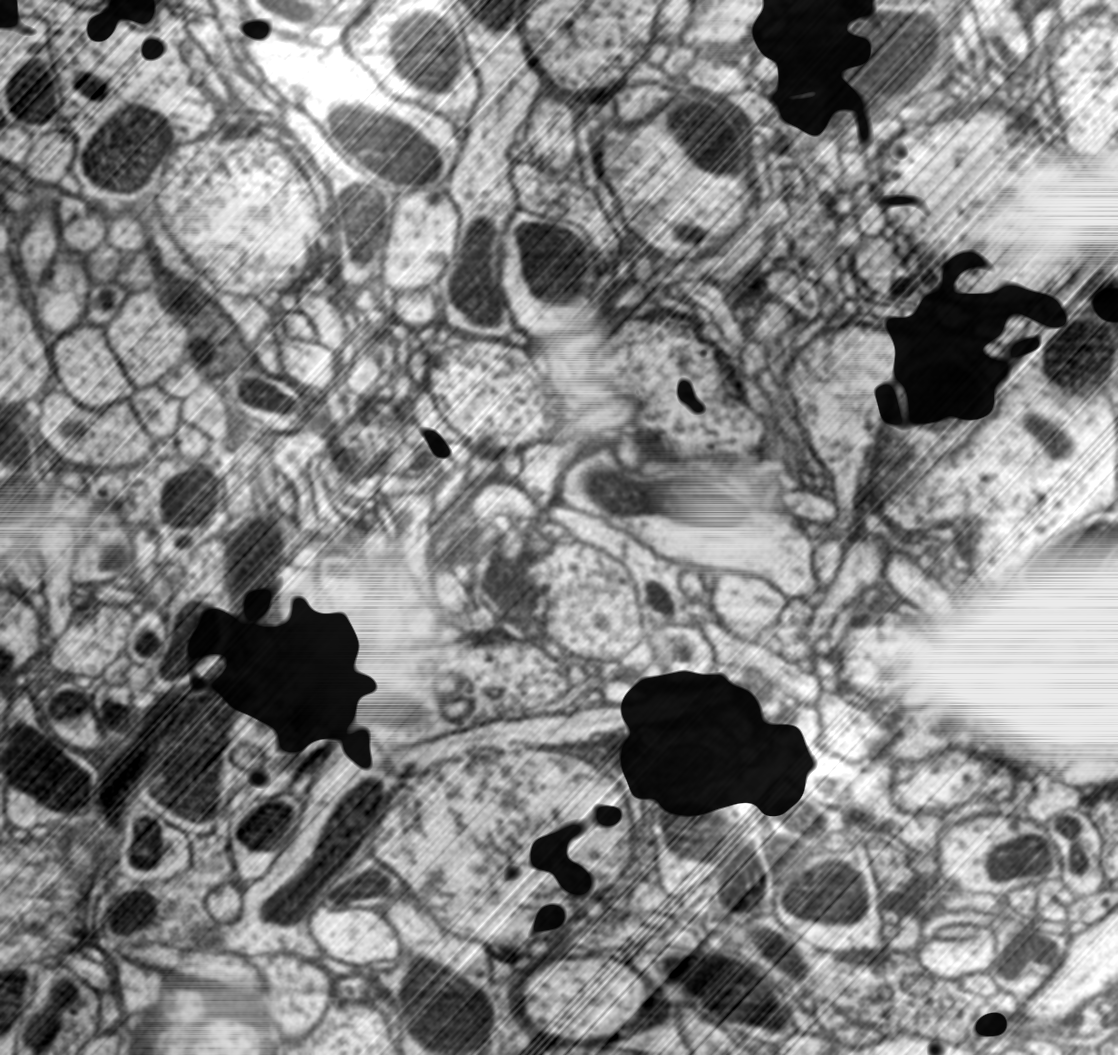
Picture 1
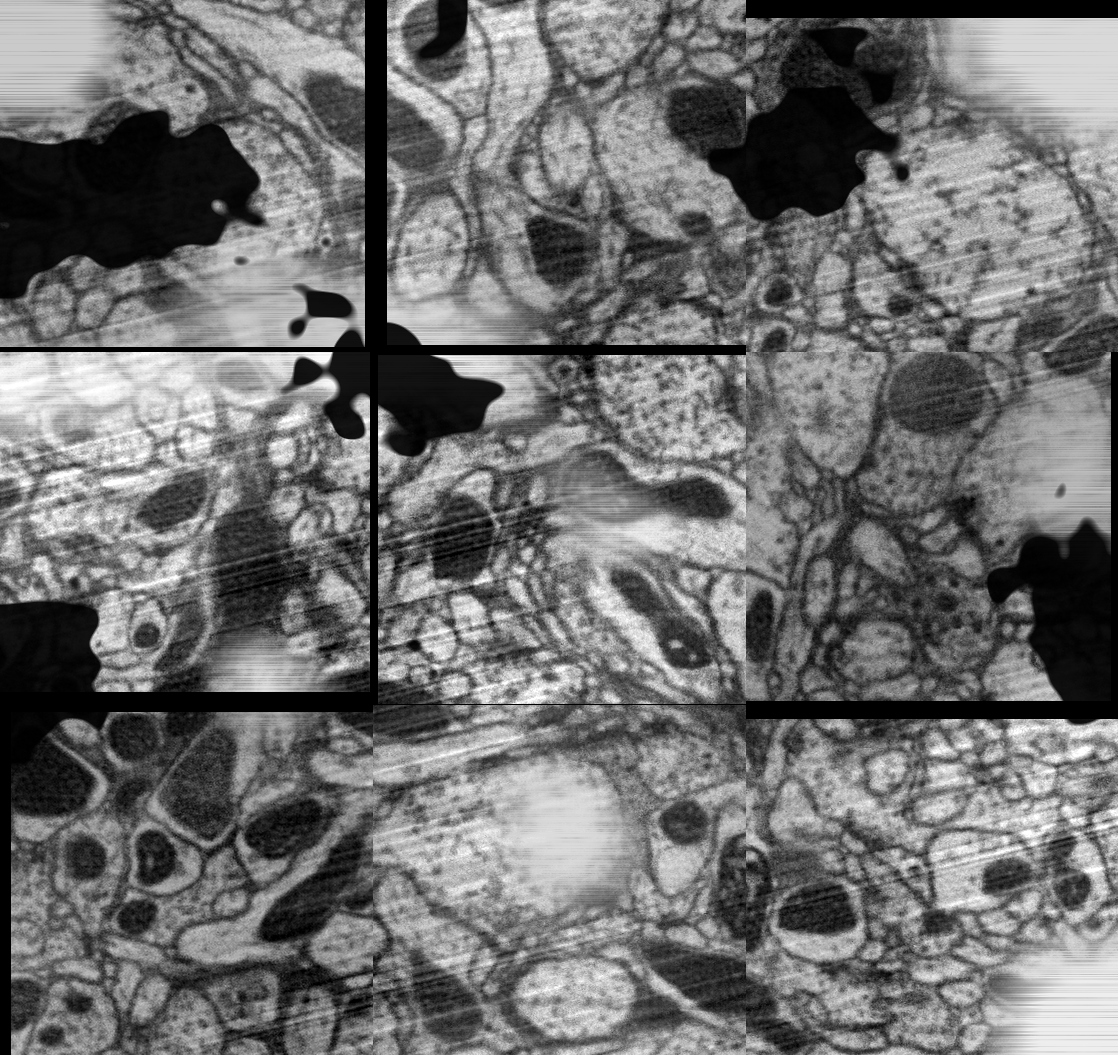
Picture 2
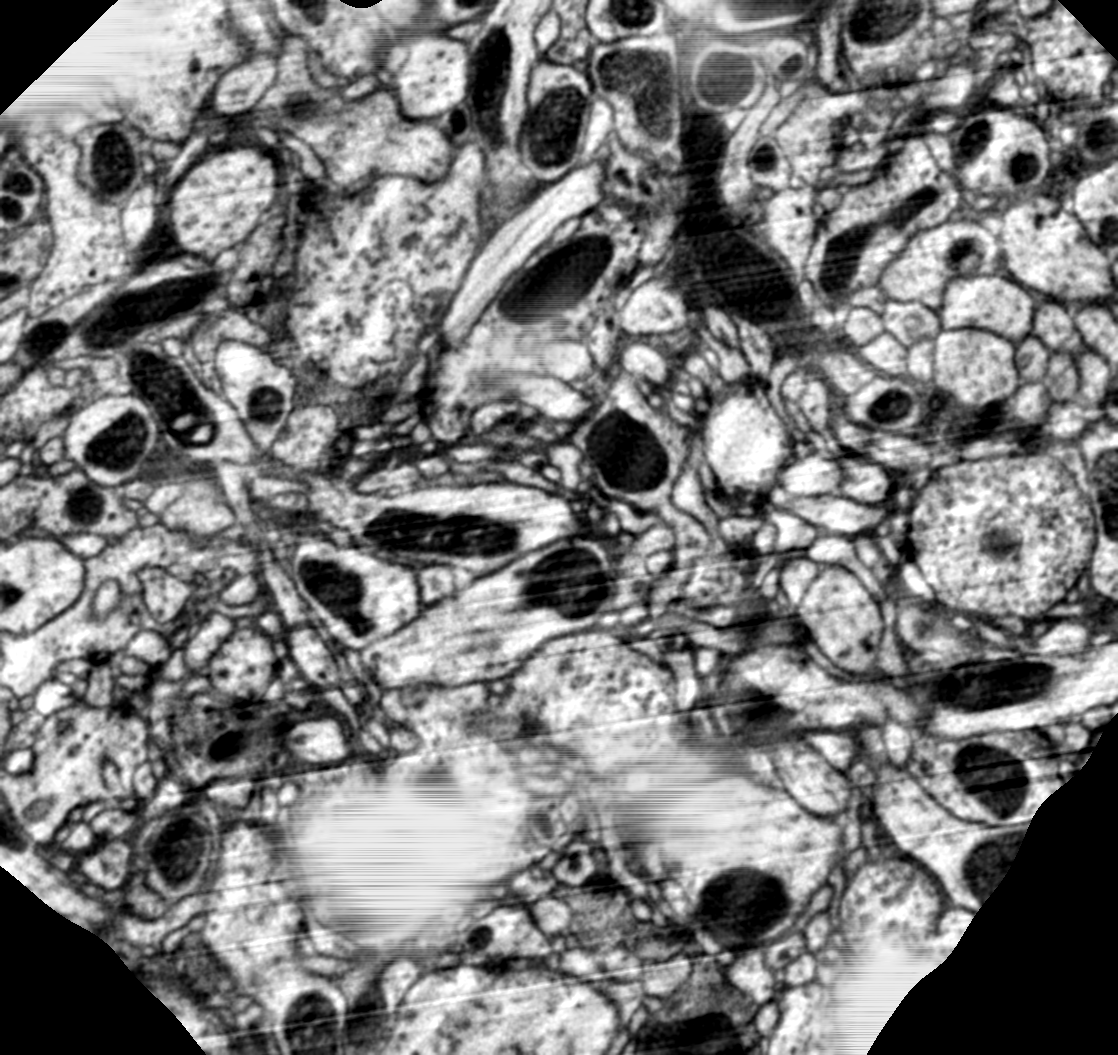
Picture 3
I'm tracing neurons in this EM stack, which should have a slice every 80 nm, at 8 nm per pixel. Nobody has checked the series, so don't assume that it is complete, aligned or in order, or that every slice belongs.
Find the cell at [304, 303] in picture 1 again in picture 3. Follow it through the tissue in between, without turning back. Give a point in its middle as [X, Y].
[839, 514]

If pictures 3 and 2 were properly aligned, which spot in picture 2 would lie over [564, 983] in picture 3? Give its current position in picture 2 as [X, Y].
[871, 214]

